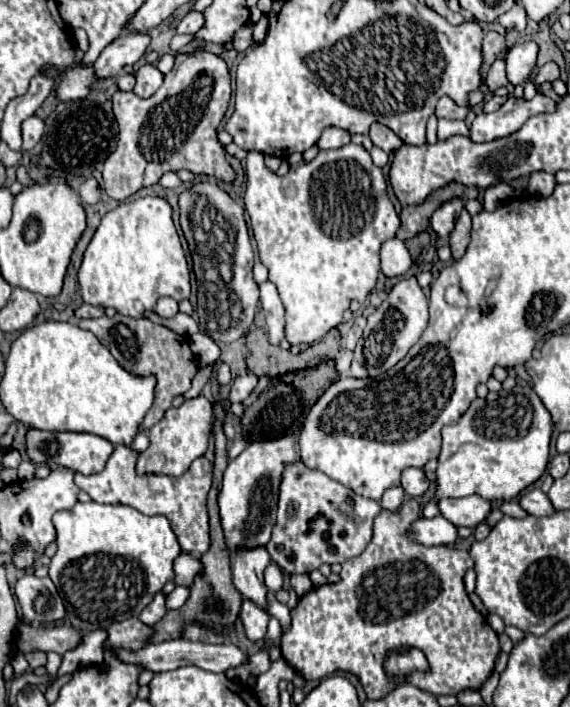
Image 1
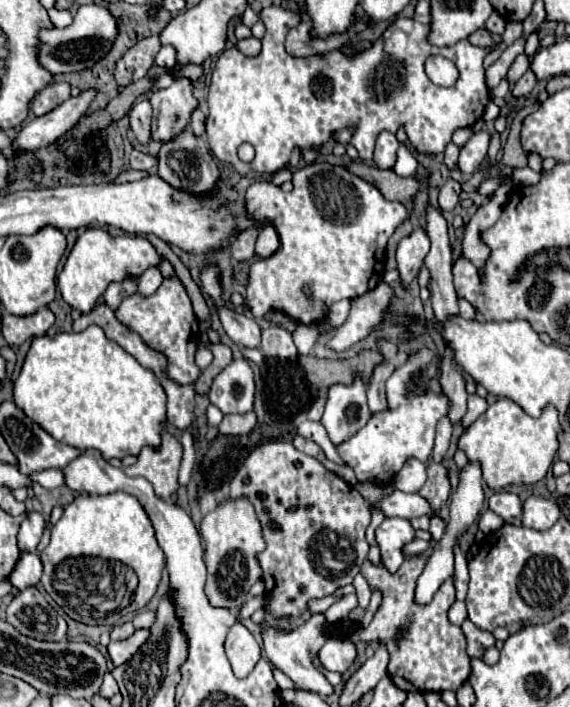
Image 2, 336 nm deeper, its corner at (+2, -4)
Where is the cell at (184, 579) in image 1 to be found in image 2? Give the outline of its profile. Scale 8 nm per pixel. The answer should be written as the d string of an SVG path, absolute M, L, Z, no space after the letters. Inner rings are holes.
M139 612L139 614L135 614L135 618L133 618L133 626L135 626L137 630L149 628L153 622L155 622L155 612Z

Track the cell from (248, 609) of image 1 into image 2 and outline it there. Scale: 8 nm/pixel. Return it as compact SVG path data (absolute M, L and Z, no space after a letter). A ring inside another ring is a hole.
M239 622L229 630L225 650L237 678L245 678L261 658L261 648L257 640Z

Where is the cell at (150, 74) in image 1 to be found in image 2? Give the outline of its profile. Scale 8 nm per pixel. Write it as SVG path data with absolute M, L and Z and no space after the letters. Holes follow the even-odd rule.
M149 100L135 104L129 116L131 116L131 130L133 130L135 138L143 146L147 146L151 140L151 104L149 104Z

